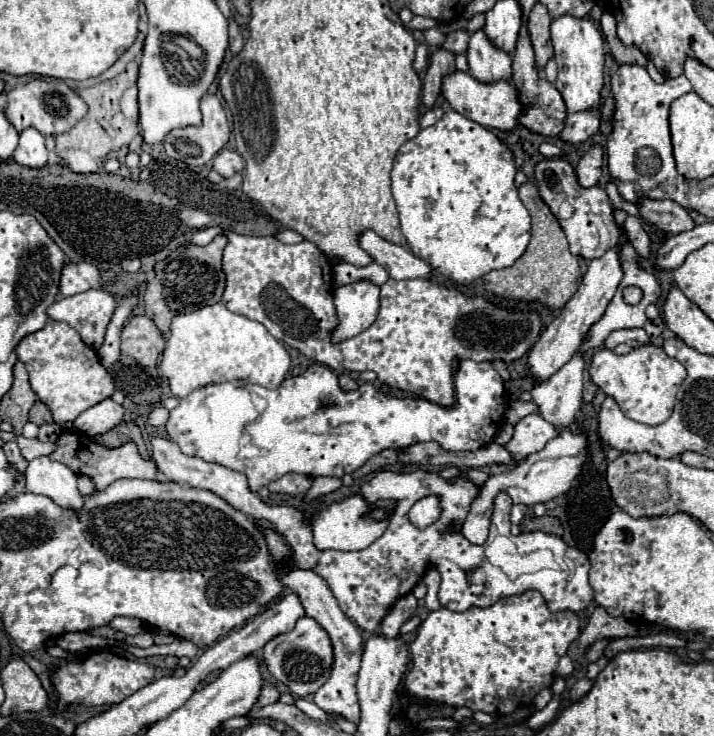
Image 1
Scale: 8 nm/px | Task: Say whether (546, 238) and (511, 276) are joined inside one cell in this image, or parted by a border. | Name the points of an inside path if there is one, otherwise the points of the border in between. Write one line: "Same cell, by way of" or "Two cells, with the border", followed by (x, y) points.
Same cell, by way of (531, 259)

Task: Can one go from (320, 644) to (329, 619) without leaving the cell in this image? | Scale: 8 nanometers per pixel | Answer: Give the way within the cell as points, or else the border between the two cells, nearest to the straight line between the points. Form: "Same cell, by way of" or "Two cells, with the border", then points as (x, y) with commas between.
Two cells, with the border (305, 614), (315, 619), (326, 630), (326, 633), (328, 633), (332, 640), (334, 652), (334, 664), (332, 665), (330, 677), (314, 694)

